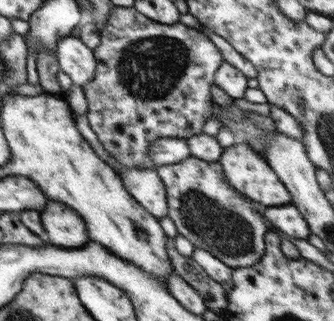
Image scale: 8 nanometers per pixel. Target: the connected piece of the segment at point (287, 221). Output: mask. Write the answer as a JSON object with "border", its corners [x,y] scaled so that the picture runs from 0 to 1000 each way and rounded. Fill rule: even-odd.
{"border":[[[871,636],[802,645],[793,654],[793,667],[802,667],[802,685],[814,688],[814,698],[838,723],[850,723],[871,741],[910,745],[922,741],[931,726],[907,667],[892,660]]]}

